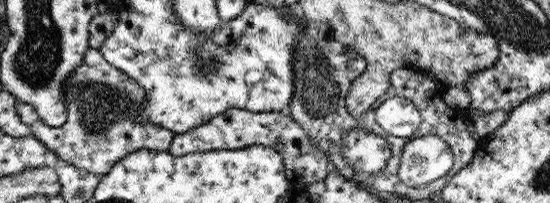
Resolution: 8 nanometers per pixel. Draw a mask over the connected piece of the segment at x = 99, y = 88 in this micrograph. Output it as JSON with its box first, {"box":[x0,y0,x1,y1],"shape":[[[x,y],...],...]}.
{"box":[17,48,175,176],"shape":[[[88,48],[86,57],[65,83],[66,114],[68,119],[60,127],[52,127],[39,116],[34,106],[17,99],[22,119],[31,126],[32,136],[52,149],[61,164],[84,169],[94,176],[106,176],[128,154],[140,149],[165,151],[175,133],[154,123],[138,123],[136,116],[144,110],[145,92],[132,77],[115,69],[99,49]]]}

